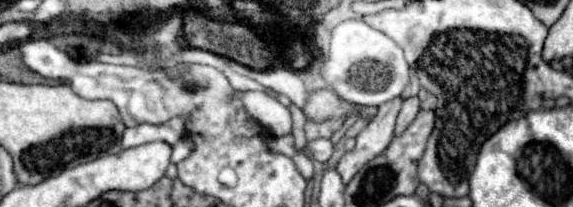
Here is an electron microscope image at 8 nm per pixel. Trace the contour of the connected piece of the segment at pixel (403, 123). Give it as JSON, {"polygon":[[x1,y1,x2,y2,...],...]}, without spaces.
{"polygon":[[416,96,404,100,402,110,400,110,400,114,398,114,398,120,396,120,396,128,394,128,394,134,396,134,396,136,400,136,400,134,410,126,410,122,416,118,418,110,420,110,420,108,418,108,418,98,416,98]]}

